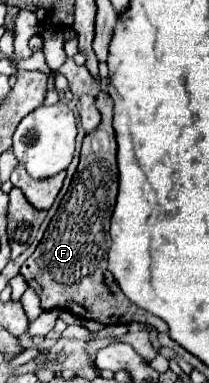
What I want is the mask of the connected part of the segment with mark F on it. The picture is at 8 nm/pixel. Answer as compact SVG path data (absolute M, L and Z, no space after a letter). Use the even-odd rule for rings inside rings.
M100 91L96 95L96 105L102 113L102 121L92 133L88 133L84 137L80 163L78 163L76 175L70 183L70 189L66 191L56 215L52 217L52 221L44 233L44 239L38 243L36 251L24 261L20 273L24 275L26 283L40 295L40 305L46 311L62 309L62 311L68 311L82 319L92 319L92 321L98 321L104 325L120 325L120 309L130 309L130 313L134 313L134 319L154 325L158 329L158 333L162 333L162 331L168 331L168 325L160 317L154 317L154 315L146 313L144 309L138 309L130 299L126 299L122 295L122 291L120 291L120 297L116 297L106 283L106 261L108 261L108 249L110 249L110 217L114 211L116 195L118 195L118 163L116 163L118 147L116 147L116 143L112 143L112 139L116 137L114 127L112 127L112 115L114 115L112 97L104 91Z

